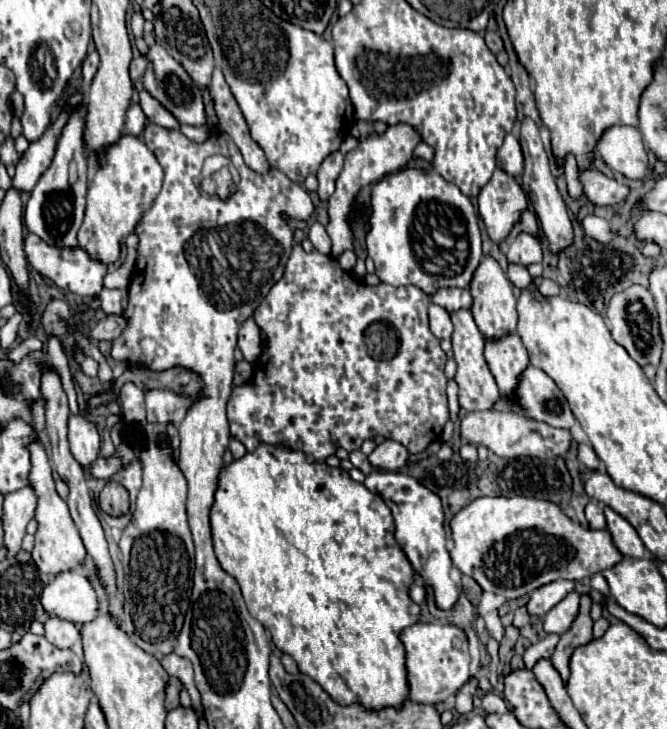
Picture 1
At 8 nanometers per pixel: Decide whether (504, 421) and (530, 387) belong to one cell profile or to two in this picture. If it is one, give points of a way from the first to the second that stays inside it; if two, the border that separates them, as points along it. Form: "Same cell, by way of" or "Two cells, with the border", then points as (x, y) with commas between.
Two cells, with the border (505, 409), (508, 411), (518, 412), (520, 415), (526, 416), (527, 418), (532, 418), (533, 420), (538, 420), (557, 428), (569, 429)

